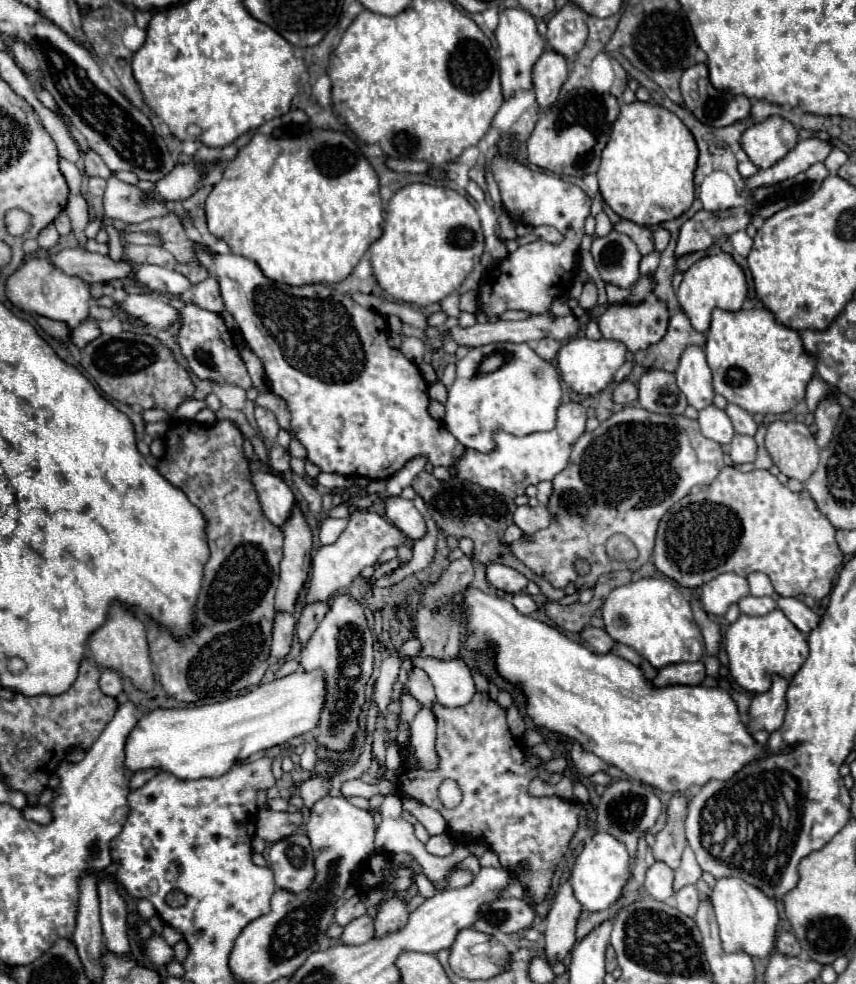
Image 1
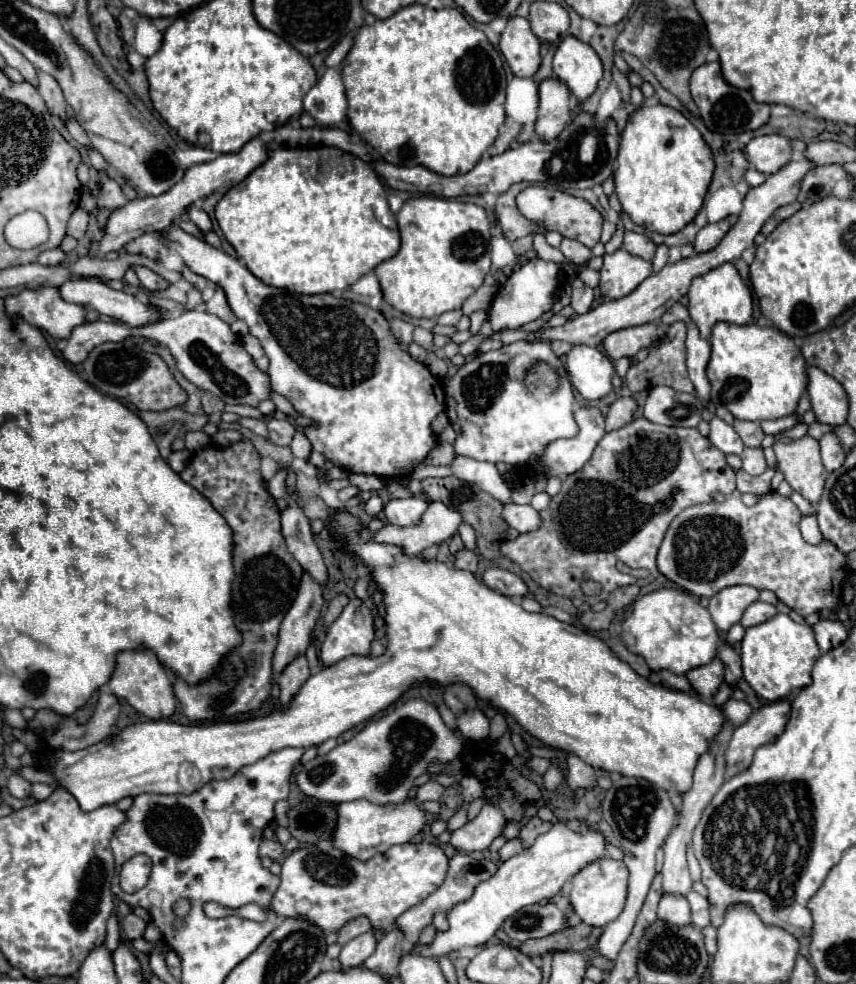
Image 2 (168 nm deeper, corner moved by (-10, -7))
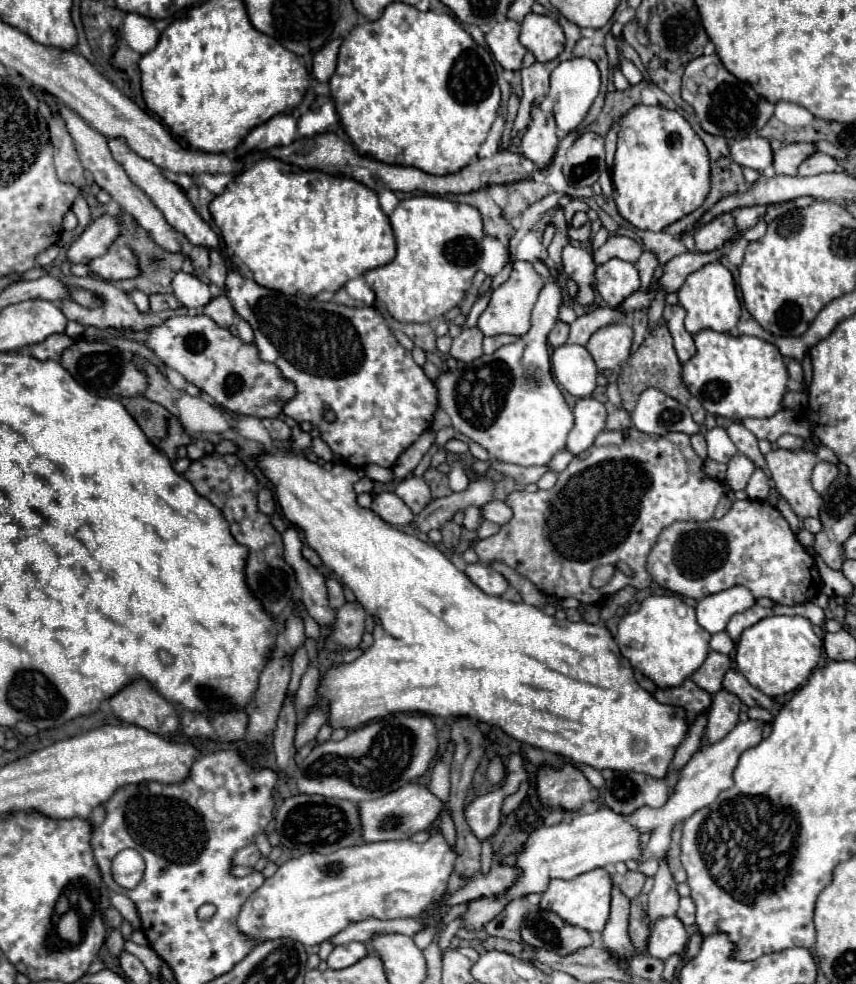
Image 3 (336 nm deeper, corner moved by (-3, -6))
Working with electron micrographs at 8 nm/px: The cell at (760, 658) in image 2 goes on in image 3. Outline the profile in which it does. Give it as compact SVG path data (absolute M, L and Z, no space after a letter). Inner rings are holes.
M773 615L745 629L735 651L739 671L755 689L769 697L783 697L807 683L809 675L823 657L823 641L815 635L809 619Z

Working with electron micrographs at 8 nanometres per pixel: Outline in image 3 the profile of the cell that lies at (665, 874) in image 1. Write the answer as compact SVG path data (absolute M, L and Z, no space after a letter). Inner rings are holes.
M663 917L653 925L649 949L647 953L655 959L665 961L671 955L679 955L685 951L689 935L677 917Z

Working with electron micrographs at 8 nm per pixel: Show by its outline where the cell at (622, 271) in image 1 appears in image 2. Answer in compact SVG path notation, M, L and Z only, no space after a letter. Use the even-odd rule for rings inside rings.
M618 248L612 254L604 254L604 266L600 270L600 292L610 298L624 298L634 292L652 274L652 262Z

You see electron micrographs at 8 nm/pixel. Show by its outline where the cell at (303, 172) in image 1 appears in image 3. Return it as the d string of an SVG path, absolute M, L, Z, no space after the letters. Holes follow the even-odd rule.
M273 157L255 161L237 175L227 189L211 201L211 215L221 229L231 255L239 257L253 273L253 279L285 295L315 297L321 291L339 291L349 279L387 265L395 257L395 237L389 217L381 211L373 189L349 177L333 177L323 171L305 171L285 165Z

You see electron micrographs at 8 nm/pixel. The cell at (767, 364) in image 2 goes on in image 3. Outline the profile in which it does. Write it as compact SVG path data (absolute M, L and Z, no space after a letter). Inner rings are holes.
M701 331L695 337L697 353L683 363L681 379L689 393L711 415L731 421L745 417L771 417L783 409L783 395L787 393L787 365L777 347L769 341L749 335L727 335L717 331Z

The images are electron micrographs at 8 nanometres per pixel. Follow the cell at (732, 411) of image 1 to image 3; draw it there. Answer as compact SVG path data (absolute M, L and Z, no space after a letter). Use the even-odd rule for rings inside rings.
M731 423L729 429L727 429L727 435L735 443L735 447L739 449L739 453L743 453L745 457L749 457L763 471L767 469L765 457L761 455L759 447L757 447L757 437L749 429L745 429L741 423Z

